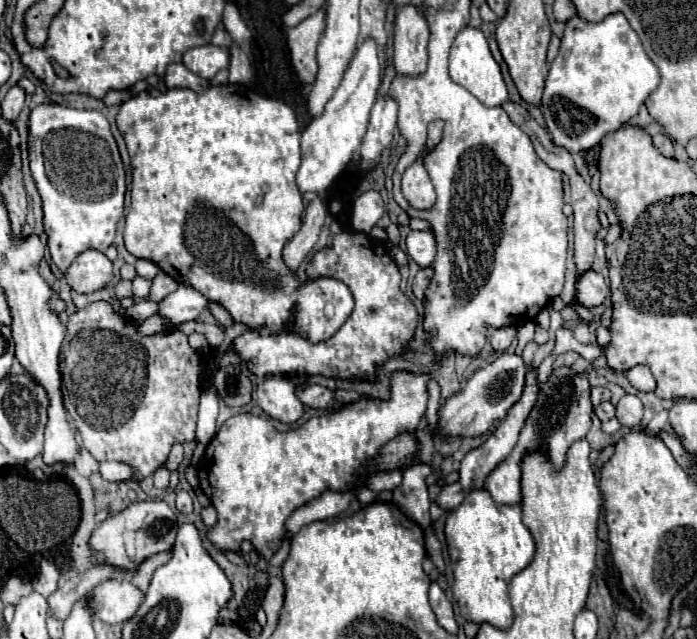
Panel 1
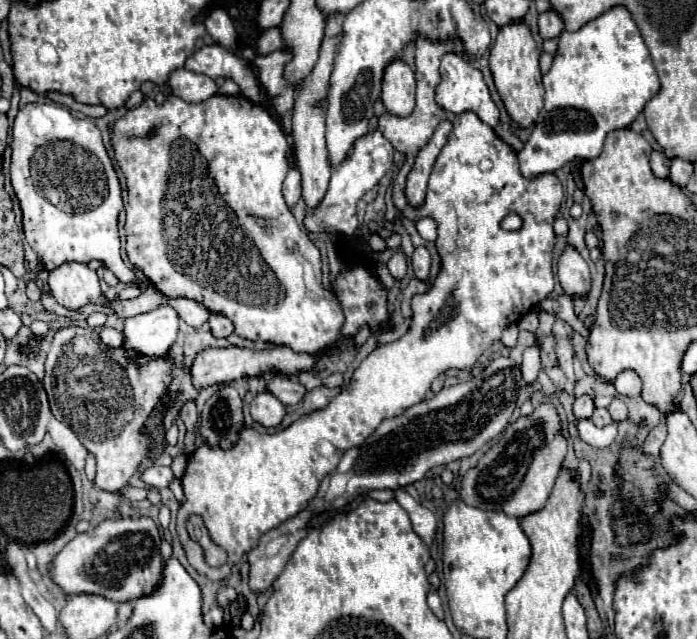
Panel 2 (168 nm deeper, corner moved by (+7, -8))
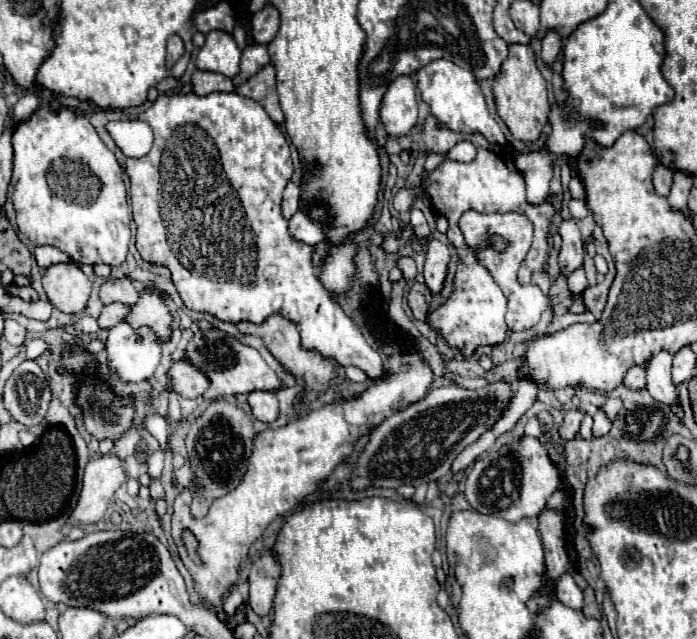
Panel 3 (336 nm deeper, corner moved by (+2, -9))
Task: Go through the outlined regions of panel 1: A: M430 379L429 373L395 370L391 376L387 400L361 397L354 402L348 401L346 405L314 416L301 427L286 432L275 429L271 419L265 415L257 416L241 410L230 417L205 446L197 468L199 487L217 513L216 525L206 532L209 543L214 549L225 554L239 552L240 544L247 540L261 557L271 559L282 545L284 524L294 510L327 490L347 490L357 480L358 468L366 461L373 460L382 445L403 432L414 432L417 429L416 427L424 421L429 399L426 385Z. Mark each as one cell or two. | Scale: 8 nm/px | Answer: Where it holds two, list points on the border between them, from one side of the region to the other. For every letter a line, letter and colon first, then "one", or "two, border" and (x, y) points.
A: one

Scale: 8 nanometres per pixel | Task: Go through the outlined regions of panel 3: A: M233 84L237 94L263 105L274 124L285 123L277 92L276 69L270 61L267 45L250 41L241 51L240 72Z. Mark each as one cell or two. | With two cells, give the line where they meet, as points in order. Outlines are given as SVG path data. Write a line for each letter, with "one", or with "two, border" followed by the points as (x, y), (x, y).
A: two, border (270, 63), (267, 63), (245, 81), (235, 86)

